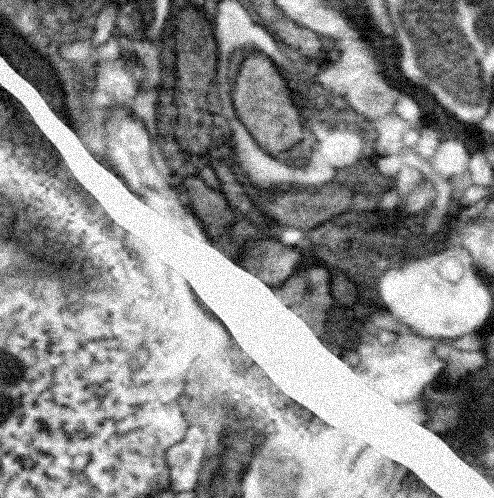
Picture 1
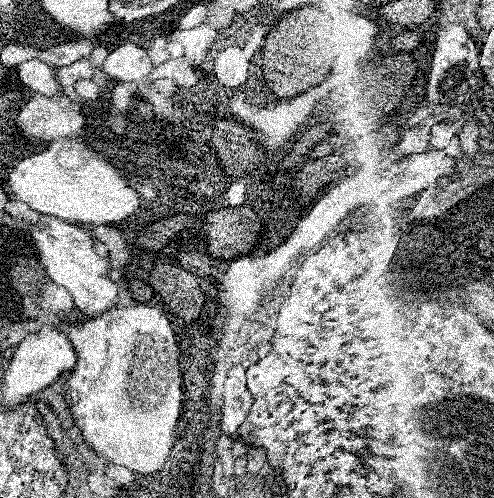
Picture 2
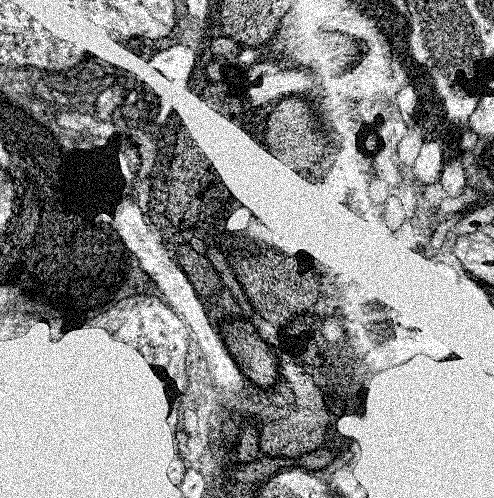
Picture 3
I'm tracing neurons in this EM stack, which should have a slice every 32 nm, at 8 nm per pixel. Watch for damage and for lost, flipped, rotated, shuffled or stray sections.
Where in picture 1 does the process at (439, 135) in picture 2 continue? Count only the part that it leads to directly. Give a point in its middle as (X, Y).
(120, 80)

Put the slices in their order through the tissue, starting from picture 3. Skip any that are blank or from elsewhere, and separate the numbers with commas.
3, 1, 2

